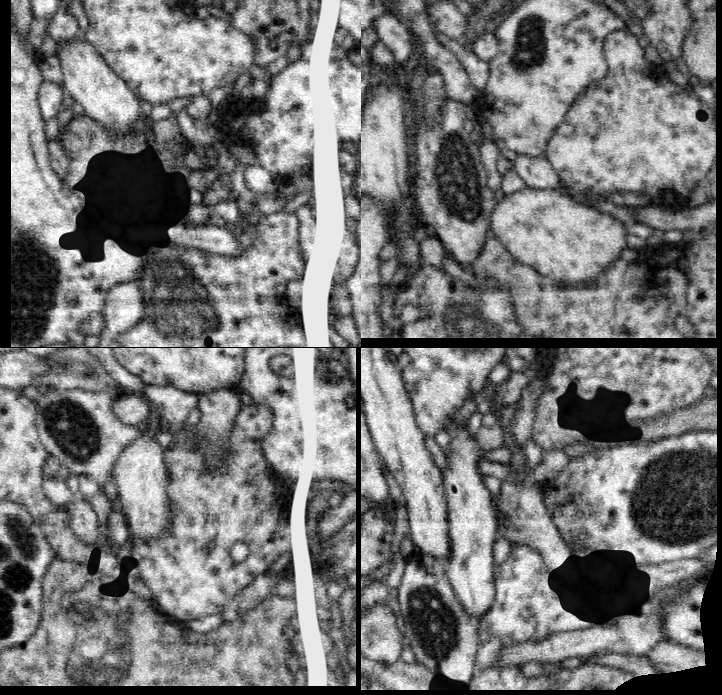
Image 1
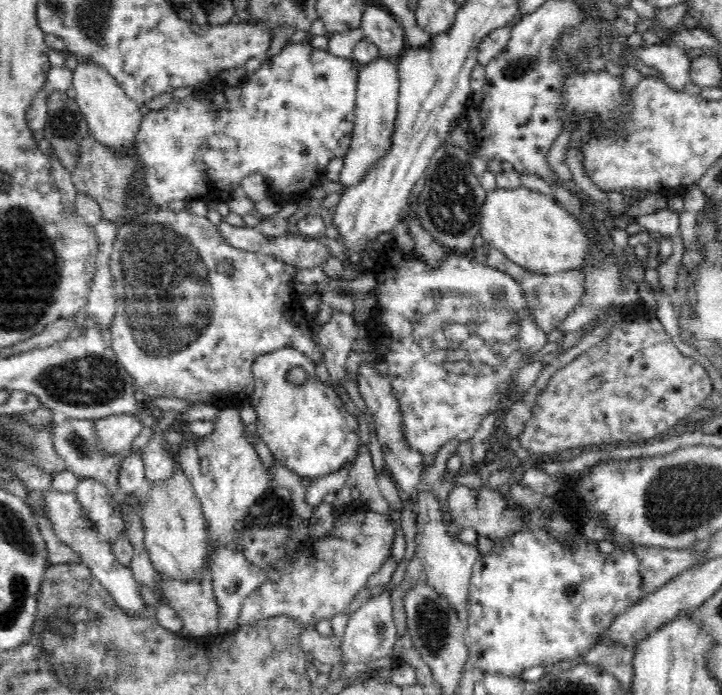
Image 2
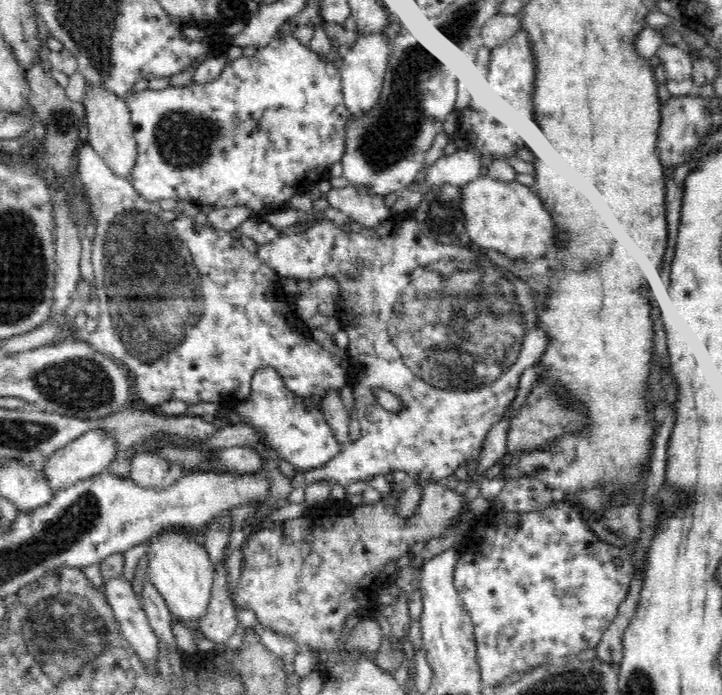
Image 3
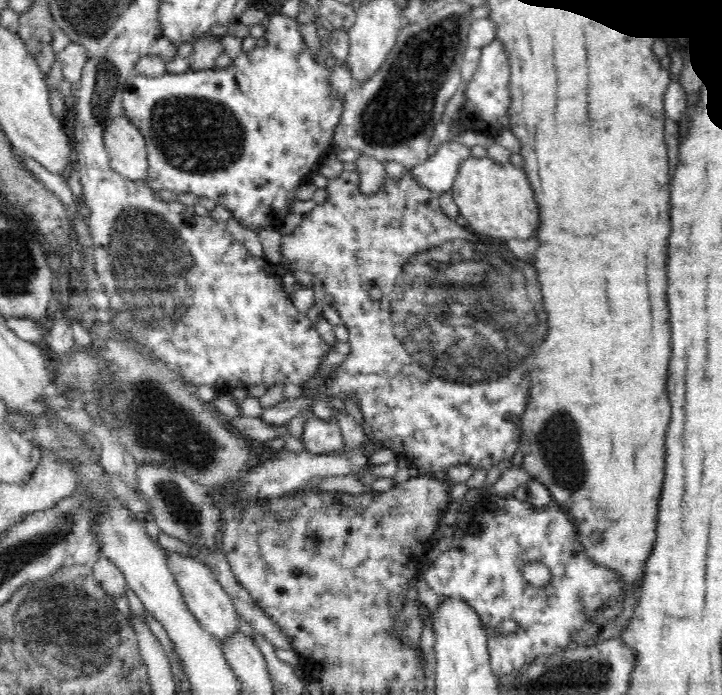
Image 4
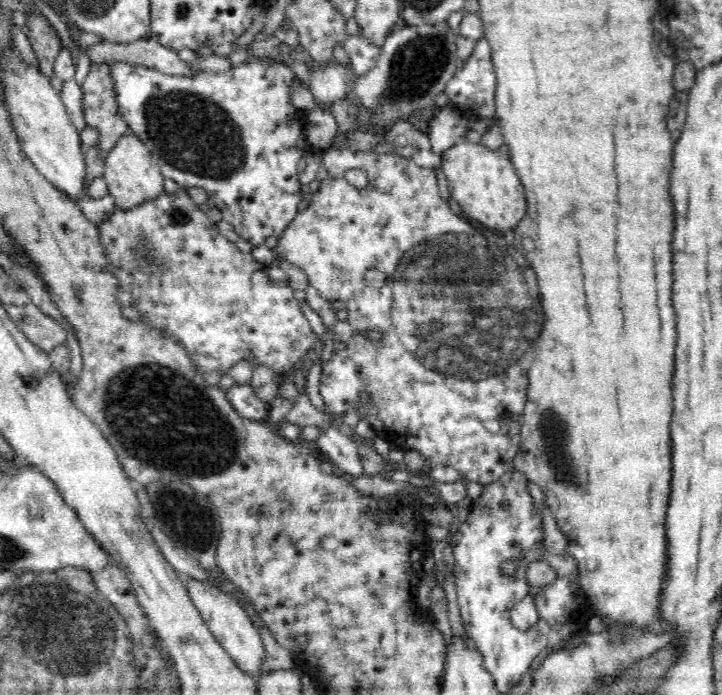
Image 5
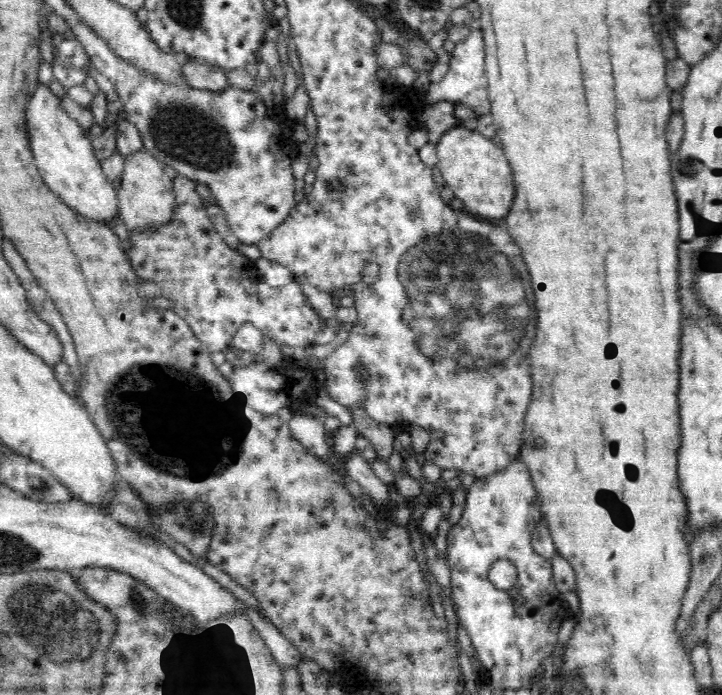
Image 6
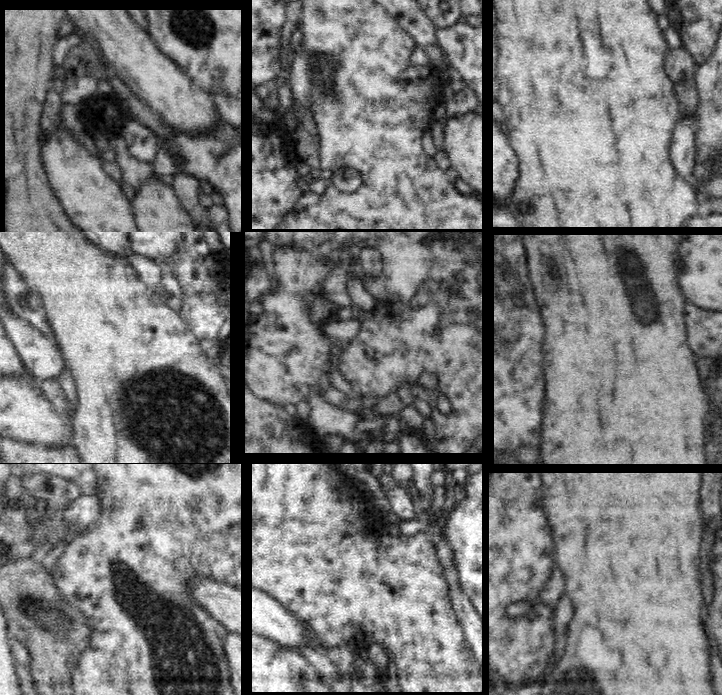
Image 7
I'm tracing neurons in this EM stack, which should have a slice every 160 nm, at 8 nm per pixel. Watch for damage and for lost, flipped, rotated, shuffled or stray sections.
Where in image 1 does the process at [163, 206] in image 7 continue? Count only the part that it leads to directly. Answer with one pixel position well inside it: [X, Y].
[106, 97]

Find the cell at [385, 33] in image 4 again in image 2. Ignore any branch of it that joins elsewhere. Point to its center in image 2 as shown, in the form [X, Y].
[378, 83]

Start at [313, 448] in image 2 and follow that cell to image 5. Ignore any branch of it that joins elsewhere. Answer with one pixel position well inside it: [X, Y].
[340, 448]

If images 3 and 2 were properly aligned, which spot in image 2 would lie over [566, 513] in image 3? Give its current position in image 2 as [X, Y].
[573, 507]

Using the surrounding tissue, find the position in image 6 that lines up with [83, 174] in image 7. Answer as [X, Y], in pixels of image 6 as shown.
[78, 165]

